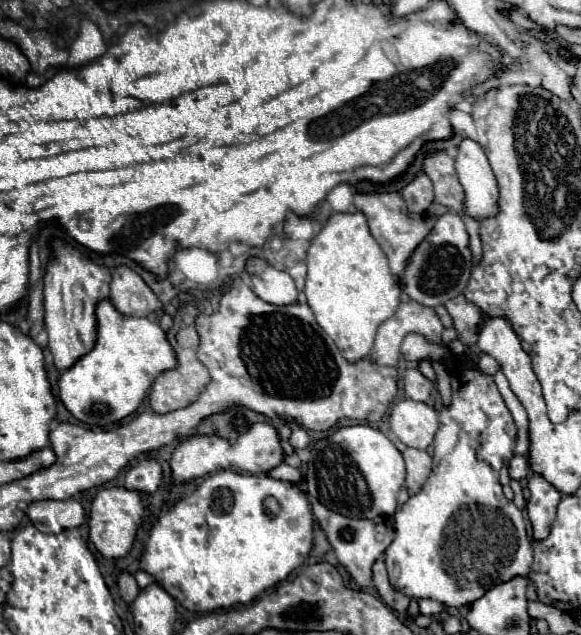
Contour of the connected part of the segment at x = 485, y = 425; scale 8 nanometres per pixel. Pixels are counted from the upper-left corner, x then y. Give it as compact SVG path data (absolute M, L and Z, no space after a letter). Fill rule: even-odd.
M471 354L468 360L458 362L457 368L451 370L453 400L449 406L439 410L439 430L433 442L433 470L423 488L413 494L403 506L397 508L395 520L395 540L385 550L385 564L393 588L399 588L409 598L431 598L439 600L445 606L459 608L481 598L495 584L507 582L515 576L527 576L533 552L531 542L525 532L523 512L505 498L499 472L515 456L515 438L517 426L509 408L505 406L497 384L491 374L485 374L477 362L481 354ZM485 438L485 458L479 456L481 440Z

